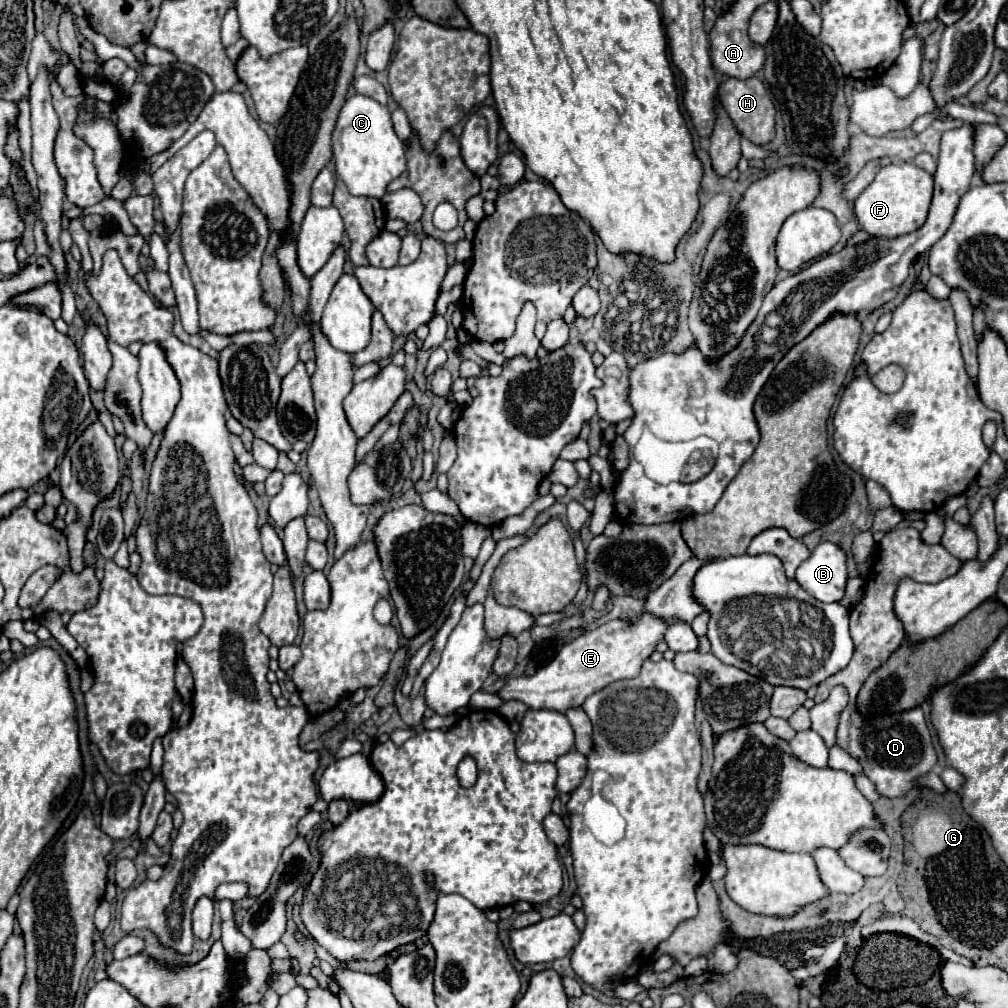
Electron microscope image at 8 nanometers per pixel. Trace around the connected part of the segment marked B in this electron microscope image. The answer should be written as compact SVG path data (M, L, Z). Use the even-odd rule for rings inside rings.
M819 543L795 571L795 581L817 601L833 603L845 593L845 553L835 543Z

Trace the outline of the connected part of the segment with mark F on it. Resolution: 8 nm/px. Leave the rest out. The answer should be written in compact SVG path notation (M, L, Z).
M891 163L883 167L873 179L873 183L855 199L853 211L857 223L865 233L879 237L897 237L913 233L917 231L917 227L921 227L921 223L925 223L931 195L933 195L933 177L927 171L911 163L901 165Z

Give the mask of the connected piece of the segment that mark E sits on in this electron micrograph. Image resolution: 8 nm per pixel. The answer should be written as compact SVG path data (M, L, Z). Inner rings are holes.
M645 613L639 615L635 625L621 619L609 621L593 631L581 633L571 643L565 643L555 659L541 667L533 677L509 677L497 695L503 701L523 701L531 709L567 711L569 707L581 707L593 691L619 679L637 677L641 663L655 651L655 645L663 639L667 627L669 625L661 623L661 619L653 619L653 615Z

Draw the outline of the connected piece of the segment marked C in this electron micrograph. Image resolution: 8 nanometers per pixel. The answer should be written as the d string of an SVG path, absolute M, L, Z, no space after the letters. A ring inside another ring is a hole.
M353 95L345 101L335 131L333 131L333 159L339 179L347 185L351 195L377 197L387 191L387 185L405 171L403 141L395 135L391 113L385 105L365 95Z

